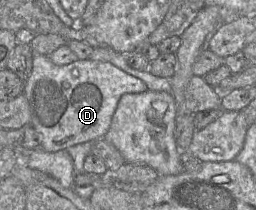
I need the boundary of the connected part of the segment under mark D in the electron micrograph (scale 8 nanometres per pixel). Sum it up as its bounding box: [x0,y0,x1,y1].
[22,50,149,152]

